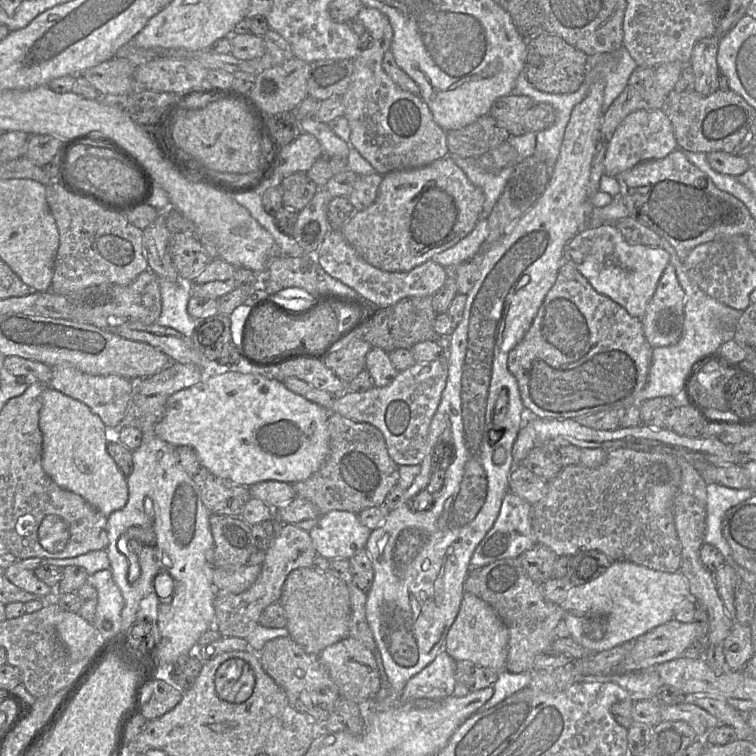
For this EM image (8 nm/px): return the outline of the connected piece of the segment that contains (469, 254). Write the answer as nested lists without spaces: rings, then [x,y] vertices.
[[[483,216],[466,237],[453,247],[438,253],[432,259],[444,268],[454,267],[462,262],[478,259],[481,245],[488,236],[488,233],[489,228],[486,216]]]

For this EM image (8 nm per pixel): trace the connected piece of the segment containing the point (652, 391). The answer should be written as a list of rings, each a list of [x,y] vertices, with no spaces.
[[[661,238],[660,247],[670,255],[669,264],[674,267],[685,293],[683,331],[676,344],[653,348],[646,385],[636,396],[633,404],[641,404],[648,399],[663,396],[681,398],[687,379],[695,367],[704,360],[714,358],[720,346],[734,338],[743,313],[706,294],[689,276],[684,262],[665,238]]]

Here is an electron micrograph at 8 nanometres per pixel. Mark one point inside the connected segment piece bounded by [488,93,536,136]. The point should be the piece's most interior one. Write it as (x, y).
(508, 111)

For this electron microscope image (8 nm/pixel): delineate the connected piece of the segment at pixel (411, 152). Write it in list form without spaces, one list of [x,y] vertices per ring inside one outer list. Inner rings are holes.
[[[365,6],[355,19],[367,31],[360,37],[360,42],[366,43],[366,49],[354,59],[350,84],[341,96],[343,116],[351,131],[350,146],[381,175],[422,167],[447,157],[447,132],[434,121],[428,105],[420,96],[400,88],[382,67],[383,56],[390,49],[393,39],[393,28],[388,17],[376,8]]]

